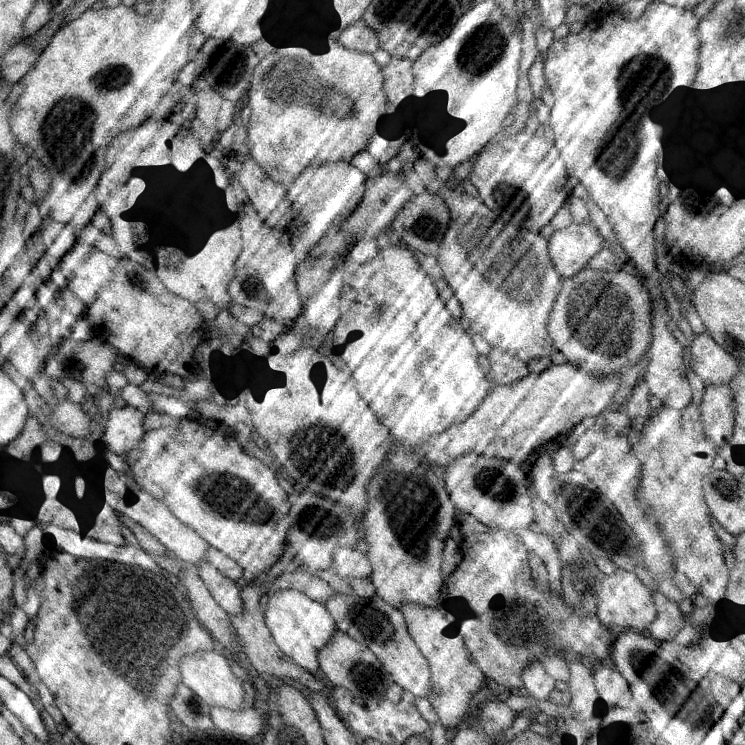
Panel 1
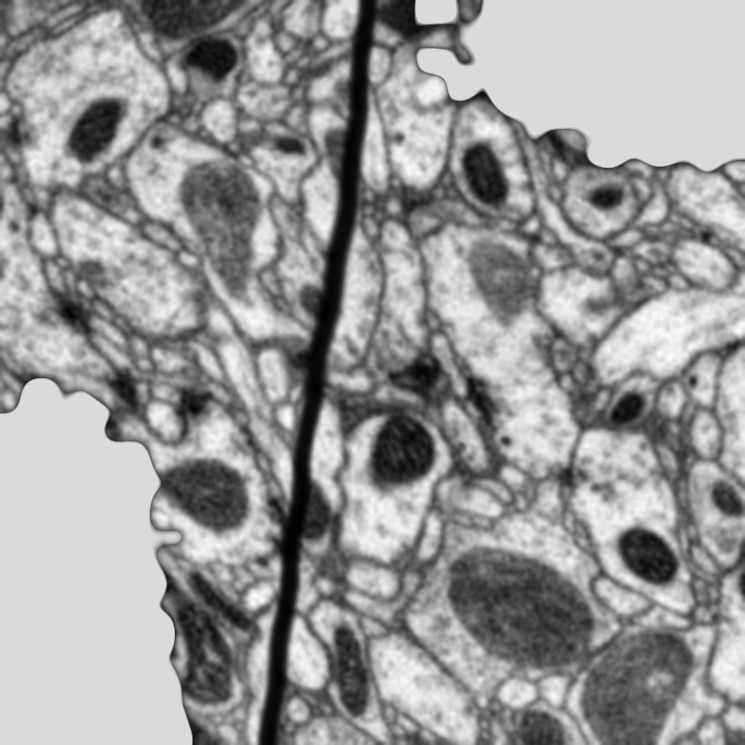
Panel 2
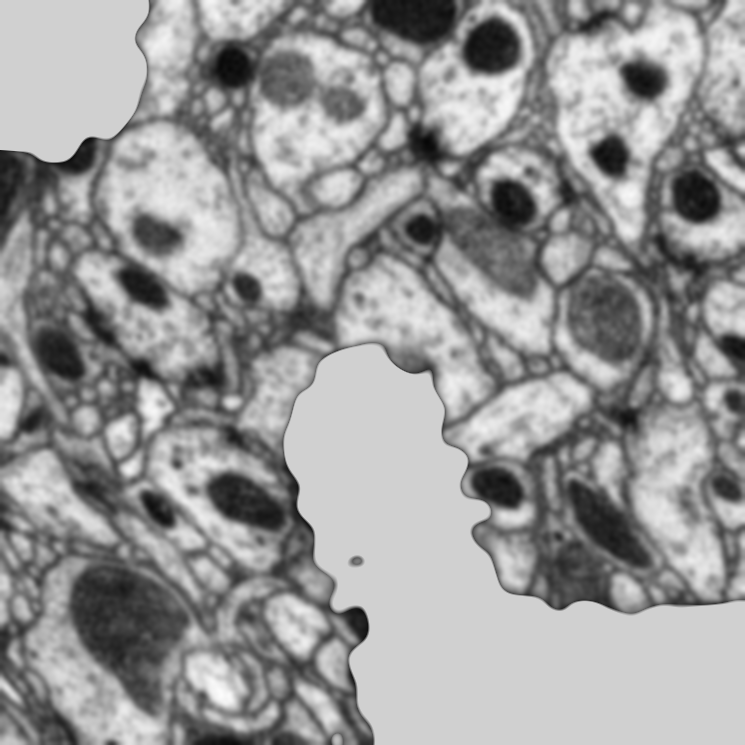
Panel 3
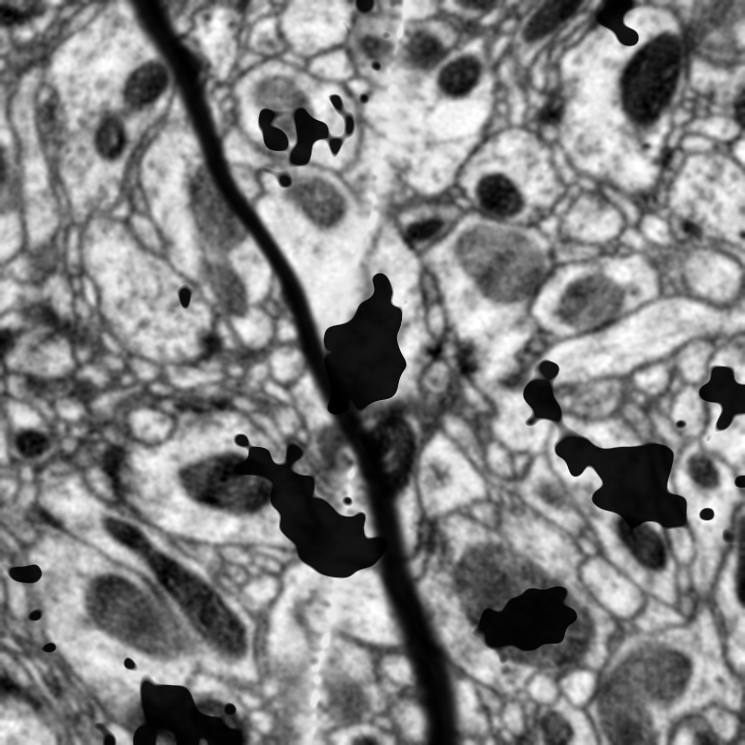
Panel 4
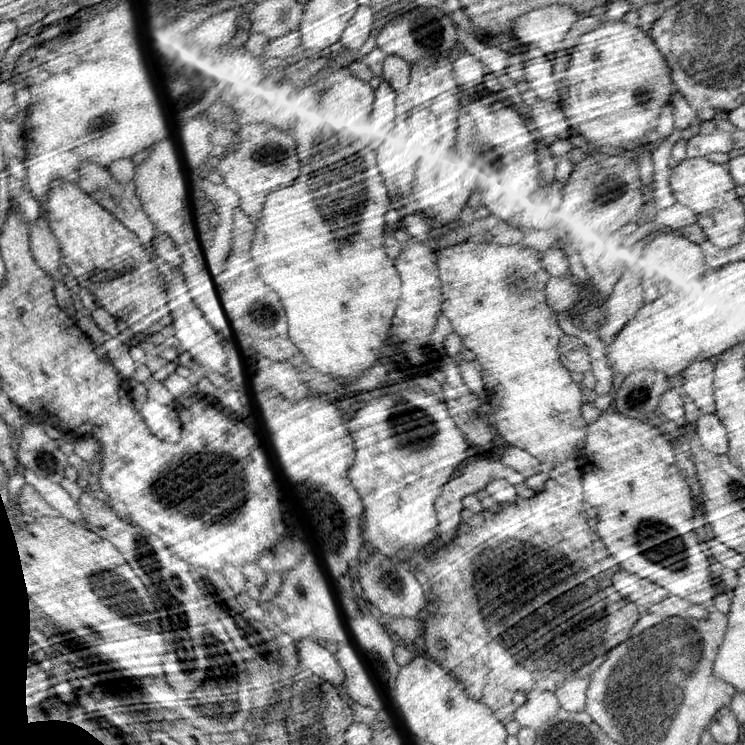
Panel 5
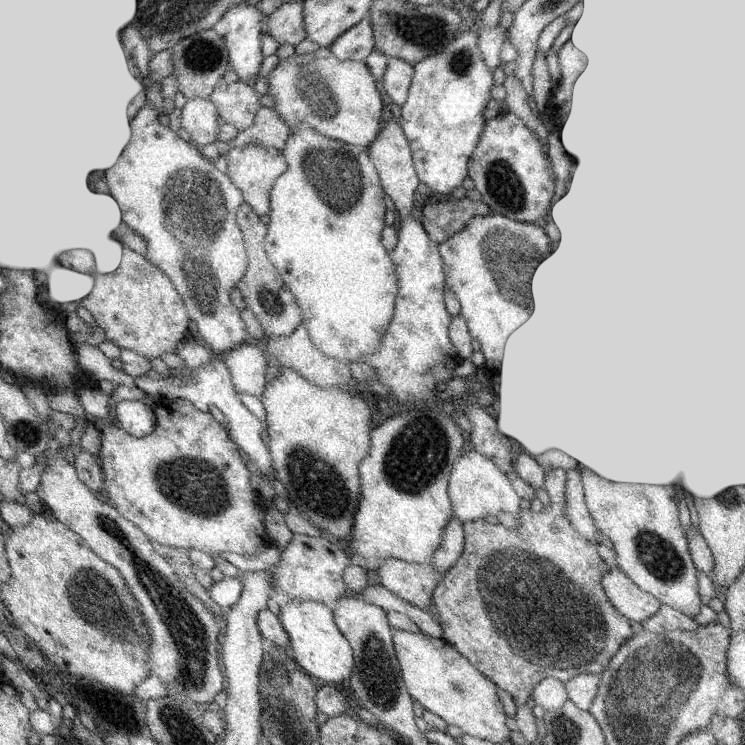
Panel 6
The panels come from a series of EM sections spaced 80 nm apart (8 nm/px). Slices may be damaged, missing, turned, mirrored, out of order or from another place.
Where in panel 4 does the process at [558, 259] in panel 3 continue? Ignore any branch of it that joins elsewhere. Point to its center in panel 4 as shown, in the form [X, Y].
[590, 220]

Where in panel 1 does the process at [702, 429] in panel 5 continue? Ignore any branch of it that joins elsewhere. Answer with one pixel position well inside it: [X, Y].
[718, 404]

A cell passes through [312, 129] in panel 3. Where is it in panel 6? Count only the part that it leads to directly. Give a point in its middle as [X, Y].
[339, 99]

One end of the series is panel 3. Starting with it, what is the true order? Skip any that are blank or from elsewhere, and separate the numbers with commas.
3, 1, 4, 6, 2, 5

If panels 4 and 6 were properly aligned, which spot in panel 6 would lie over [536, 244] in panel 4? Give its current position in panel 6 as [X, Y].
[543, 247]

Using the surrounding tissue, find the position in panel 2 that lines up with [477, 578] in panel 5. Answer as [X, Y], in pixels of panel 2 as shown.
[456, 574]

